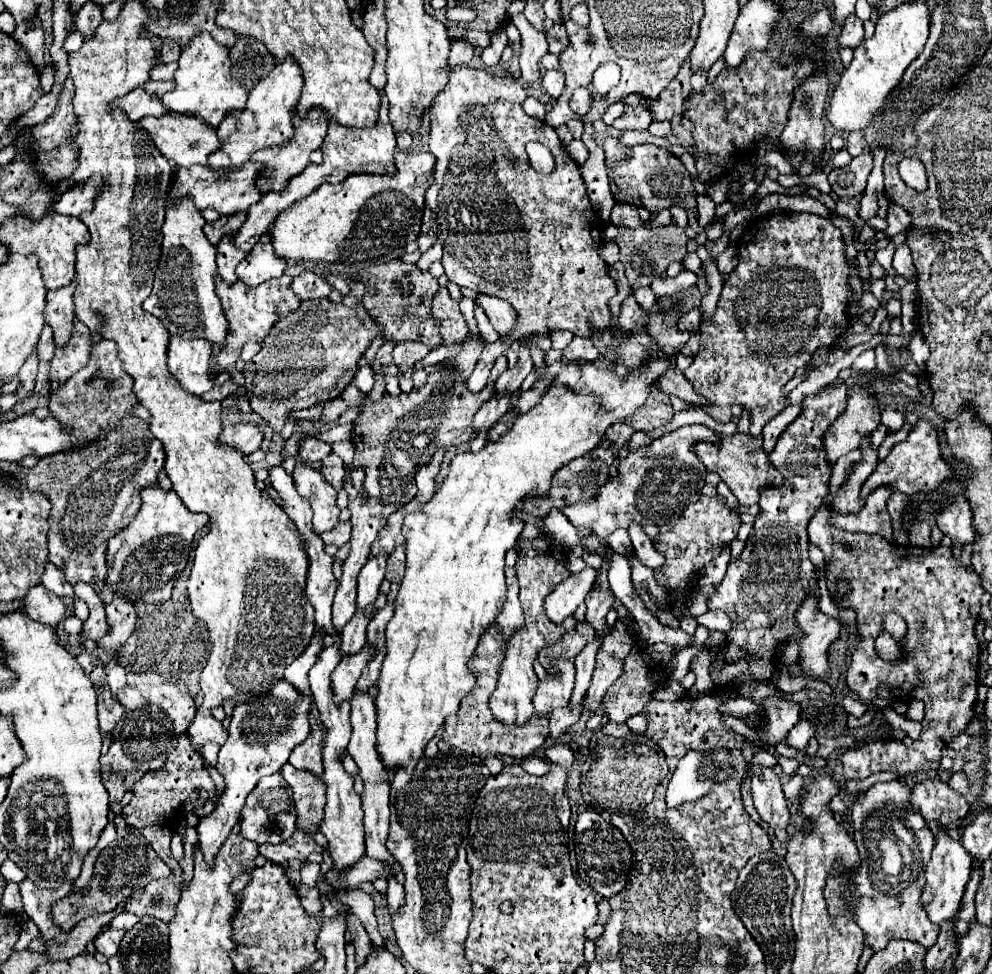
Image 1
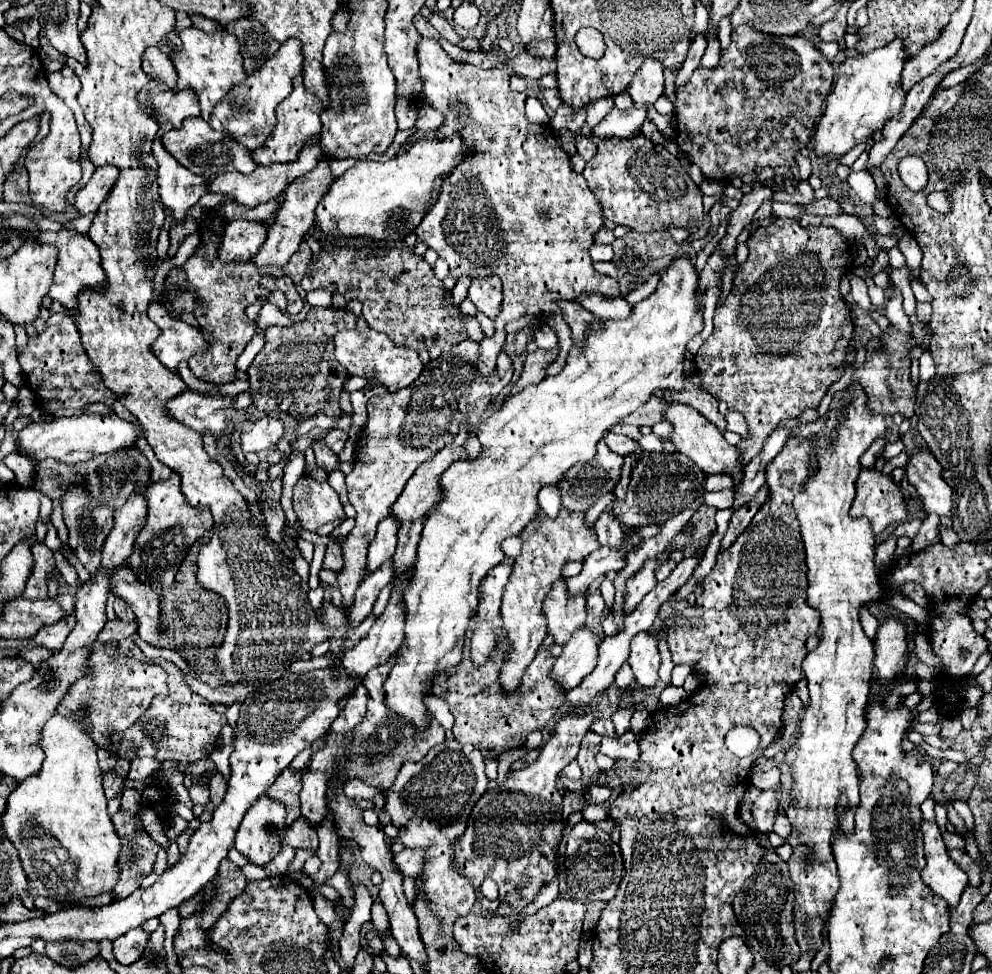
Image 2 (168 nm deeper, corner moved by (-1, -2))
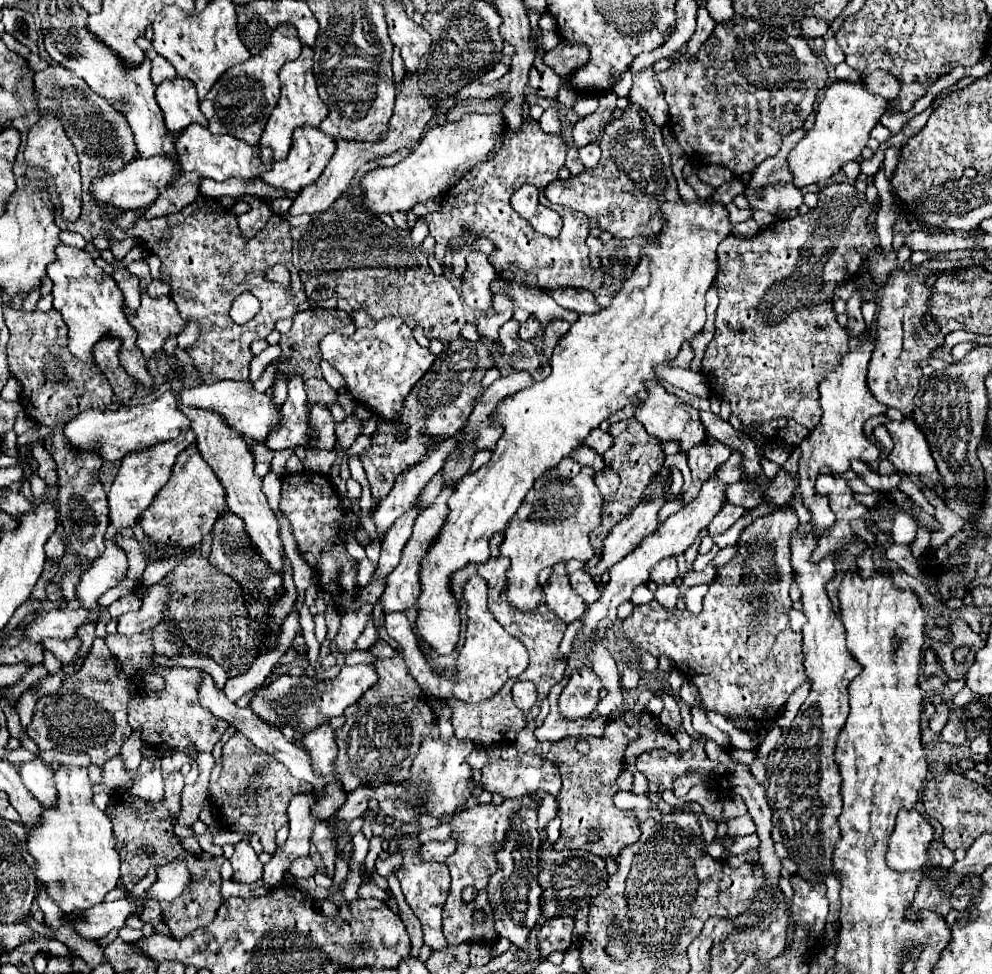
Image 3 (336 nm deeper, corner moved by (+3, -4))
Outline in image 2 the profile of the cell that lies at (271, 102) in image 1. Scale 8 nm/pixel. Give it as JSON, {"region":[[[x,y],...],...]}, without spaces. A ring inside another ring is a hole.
{"region":[[[290,38],[288,42],[280,44],[278,52],[264,62],[262,68],[258,68],[254,74],[250,74],[240,86],[232,86],[232,90],[218,102],[218,106],[212,110],[210,126],[214,130],[222,130],[230,134],[236,142],[248,146],[250,152],[260,148],[266,138],[272,134],[276,126],[276,106],[290,96],[292,92],[292,78],[302,72],[302,42],[298,38]]]}

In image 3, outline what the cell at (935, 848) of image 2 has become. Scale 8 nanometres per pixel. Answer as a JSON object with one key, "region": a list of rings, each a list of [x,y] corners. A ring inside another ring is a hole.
{"region":[[[900,810],[890,838],[888,866],[896,872],[922,870],[930,864],[928,848],[934,840],[934,828],[918,810]]]}

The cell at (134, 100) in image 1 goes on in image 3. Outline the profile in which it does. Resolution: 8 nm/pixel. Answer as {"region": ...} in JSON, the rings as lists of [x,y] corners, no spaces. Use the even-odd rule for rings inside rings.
{"region":[[[186,78],[164,80],[162,84],[158,84],[156,86],[156,102],[162,108],[166,128],[172,134],[182,132],[192,122],[198,122],[202,126],[208,124],[206,116],[200,112],[196,88]]]}

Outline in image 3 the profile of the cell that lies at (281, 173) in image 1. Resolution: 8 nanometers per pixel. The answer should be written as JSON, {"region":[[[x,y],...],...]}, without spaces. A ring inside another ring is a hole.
{"region":[[[302,46],[302,54],[298,60],[284,64],[284,68],[280,70],[280,82],[282,82],[282,96],[260,138],[262,146],[272,148],[274,160],[284,160],[284,156],[288,156],[288,152],[292,148],[292,130],[296,130],[300,126],[318,126],[320,120],[324,120],[324,116],[328,116],[328,108],[320,100],[318,90],[316,90],[316,80],[312,74],[312,48],[310,46]]]}

